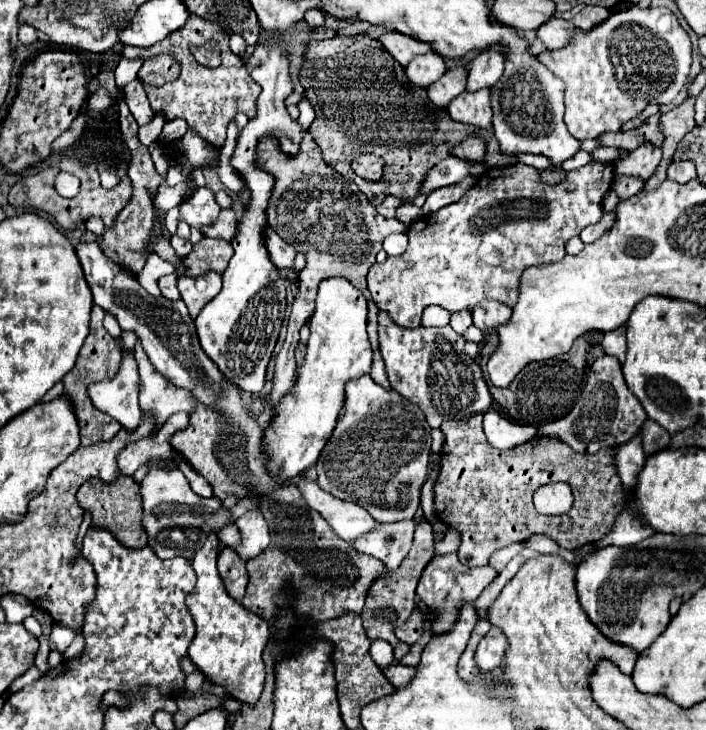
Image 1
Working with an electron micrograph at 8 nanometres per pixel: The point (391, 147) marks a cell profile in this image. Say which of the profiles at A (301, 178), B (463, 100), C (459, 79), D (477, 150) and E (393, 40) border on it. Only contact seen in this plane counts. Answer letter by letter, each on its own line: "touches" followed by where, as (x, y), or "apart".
A: touches (320, 149)
B: touches (459, 121)
C: touches (431, 101)
D: touches (470, 136)
E: touches (389, 53)

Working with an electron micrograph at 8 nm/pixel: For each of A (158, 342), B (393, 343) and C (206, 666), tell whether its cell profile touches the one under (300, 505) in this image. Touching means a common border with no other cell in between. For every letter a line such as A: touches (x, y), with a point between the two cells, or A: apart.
A: touches (215, 402)
B: apart
C: touches (255, 613)

